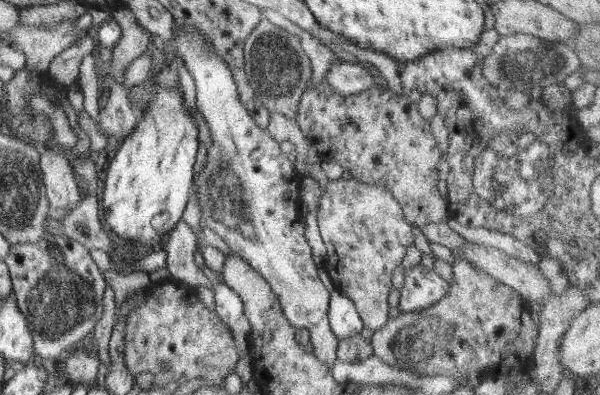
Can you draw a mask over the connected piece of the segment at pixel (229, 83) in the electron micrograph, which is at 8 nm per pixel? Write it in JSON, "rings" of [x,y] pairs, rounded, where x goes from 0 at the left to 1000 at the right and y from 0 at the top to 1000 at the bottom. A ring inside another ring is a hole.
{"rings":[[[288,61],[287,96],[265,106],[278,122],[280,139],[297,139],[327,218],[327,271],[338,291],[352,337],[353,372],[347,375],[343,408],[350,418],[327,448],[327,489],[337,539],[337,570],[360,587],[382,623],[385,638],[413,663],[452,722],[470,772],[470,792],[490,833],[510,830],[517,841],[522,896],[548,939],[560,914],[565,856],[552,835],[547,808],[547,772],[552,744],[543,734],[520,653],[520,628],[510,608],[510,572],[500,552],[502,453],[490,418],[468,385],[467,365],[448,339],[447,327],[433,327],[415,281],[400,258],[400,241],[380,162],[350,122],[343,96],[313,61]]]}

